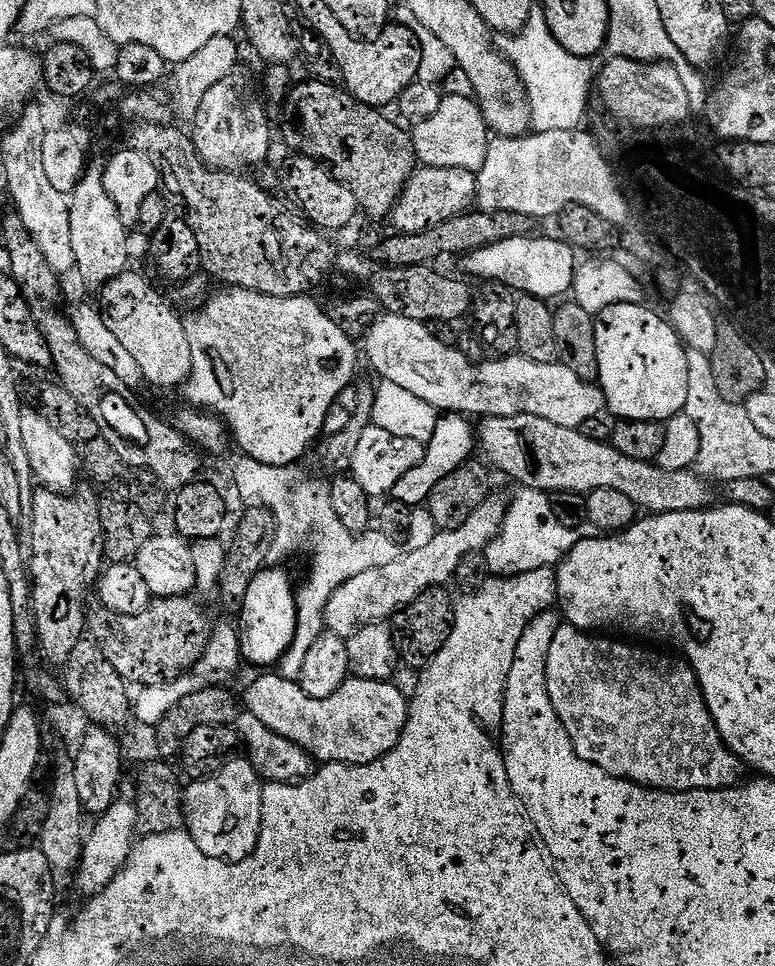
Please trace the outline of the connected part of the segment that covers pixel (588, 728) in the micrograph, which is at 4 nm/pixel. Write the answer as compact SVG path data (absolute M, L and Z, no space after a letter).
M564 622L554 634L554 642L550 644L547 666L548 693L566 734L576 747L576 753L582 758L586 758L586 762L596 764L602 770L606 770L611 776L632 780L646 788L660 788L663 792L689 792L699 788L718 792L721 788L737 787L743 781L740 779L743 778L744 772L746 773L746 765L724 743L724 738L704 701L704 691L700 688L700 680L696 677L696 671L693 670L687 659L681 658L679 655L677 655L678 657L663 656L662 653L655 652L652 648L639 648L636 644L623 644L620 640L607 640L604 636L607 635L593 634L591 631L575 628L572 624Z

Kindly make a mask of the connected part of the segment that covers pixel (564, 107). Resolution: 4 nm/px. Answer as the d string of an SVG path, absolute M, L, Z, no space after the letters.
M546 38L524 56L525 64L519 65L520 75L528 87L532 102L532 125L536 132L553 132L579 129L588 108L588 95L594 92L594 68L591 59L570 54L557 40Z

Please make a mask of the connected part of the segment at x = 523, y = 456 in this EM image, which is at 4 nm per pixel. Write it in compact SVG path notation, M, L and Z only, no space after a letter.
M489 416L481 419L480 448L493 469L505 472L512 480L524 484L525 489L553 494L552 492L581 492L587 494L605 488L626 494L637 509L648 514L661 512L703 512L713 507L712 488L703 475L695 471L671 472L662 470L653 462L638 462L618 454L611 443L591 440L583 431L554 426L546 418L521 416Z

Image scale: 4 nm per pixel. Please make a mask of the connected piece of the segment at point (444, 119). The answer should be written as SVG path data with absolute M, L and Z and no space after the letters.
M445 95L438 106L438 114L419 121L416 132L411 133L416 158L421 165L430 168L458 168L465 173L475 173L486 162L490 129L480 107L471 95Z

